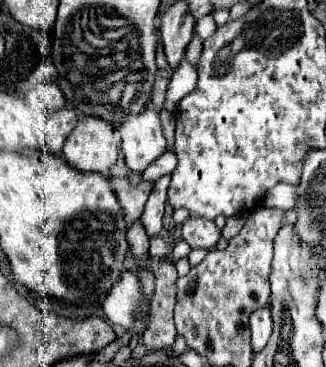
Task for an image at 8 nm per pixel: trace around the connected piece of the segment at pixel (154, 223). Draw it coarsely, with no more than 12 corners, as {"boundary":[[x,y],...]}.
{"boundary":[[170,175],[156,181],[140,221],[158,235],[166,209]]}

